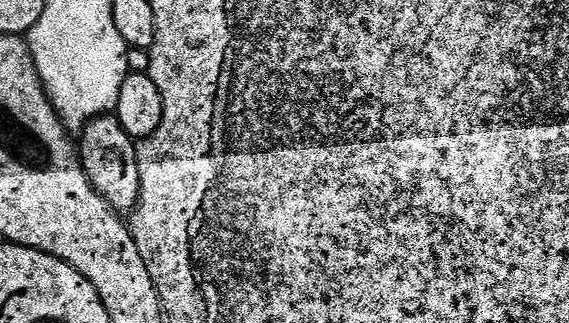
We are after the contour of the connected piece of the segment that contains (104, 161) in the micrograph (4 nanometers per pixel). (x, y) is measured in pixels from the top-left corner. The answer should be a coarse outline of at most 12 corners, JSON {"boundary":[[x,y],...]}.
{"boundary":[[114,115],[82,129],[91,184],[120,214],[139,207],[139,150]]}

